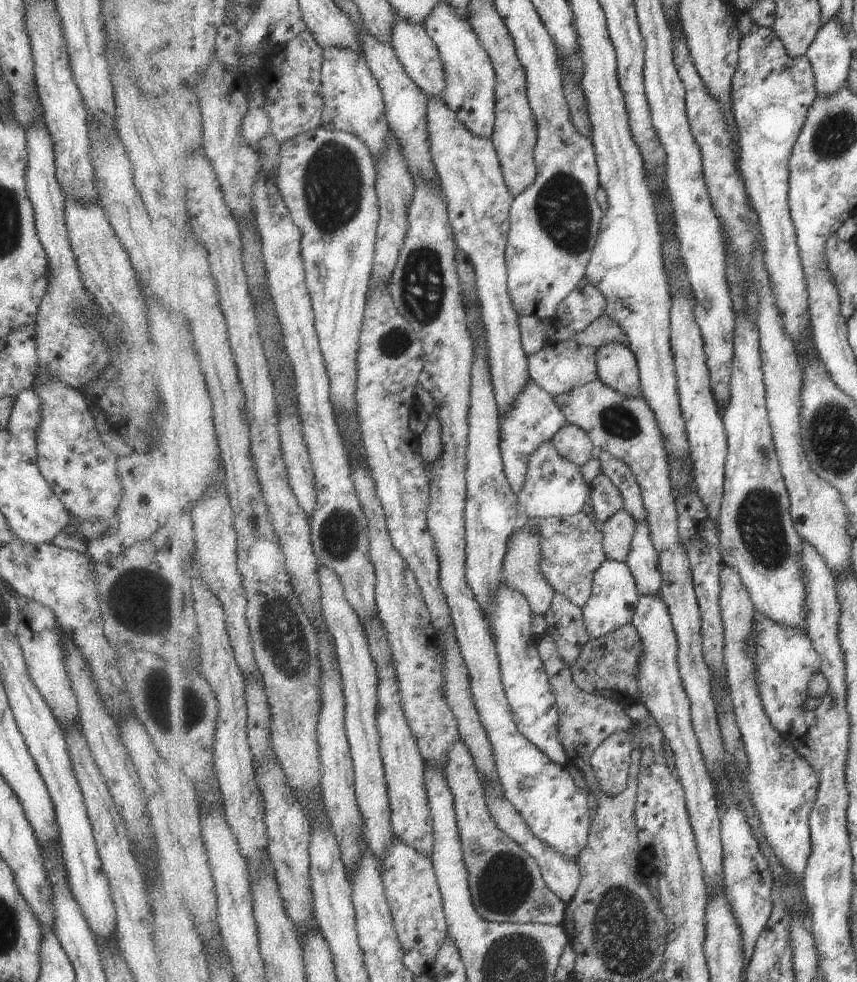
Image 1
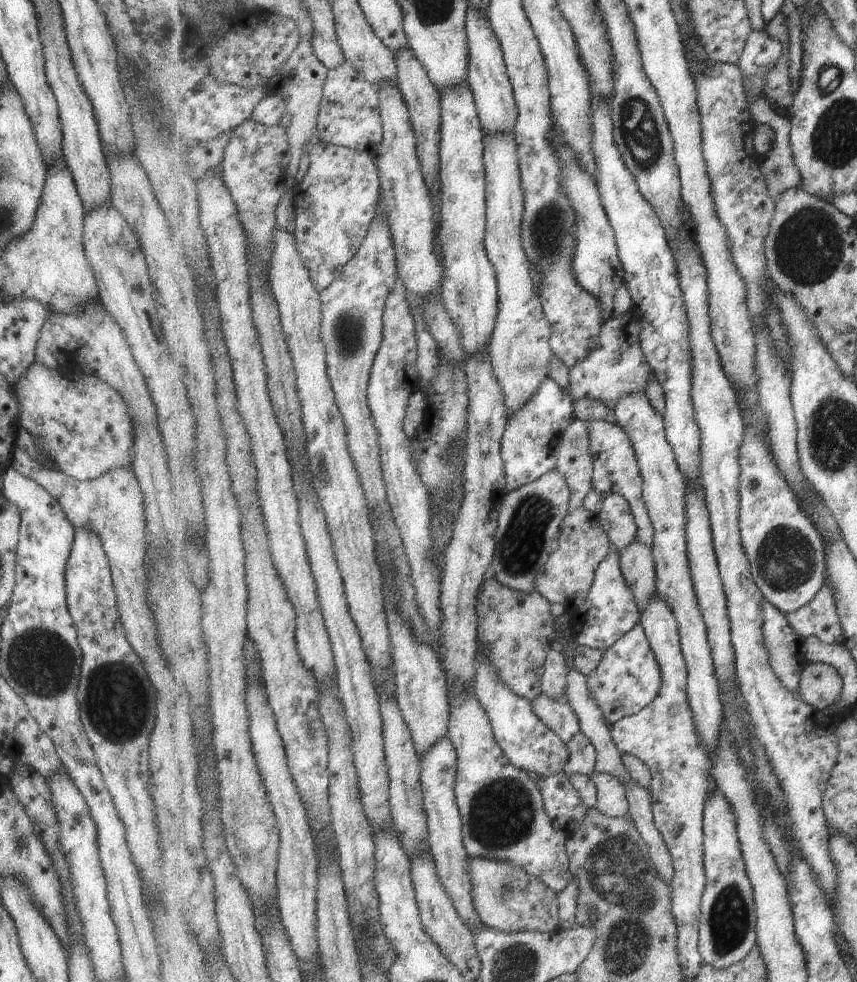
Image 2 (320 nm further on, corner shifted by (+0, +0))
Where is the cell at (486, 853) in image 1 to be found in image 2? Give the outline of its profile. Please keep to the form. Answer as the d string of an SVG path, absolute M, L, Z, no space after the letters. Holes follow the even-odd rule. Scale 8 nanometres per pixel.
M470 858L469 876L473 904L482 922L501 930L501 932L519 932L519 930L537 930L555 933L559 924L558 894L539 878L531 876L515 862L509 860L487 860L487 858Z

